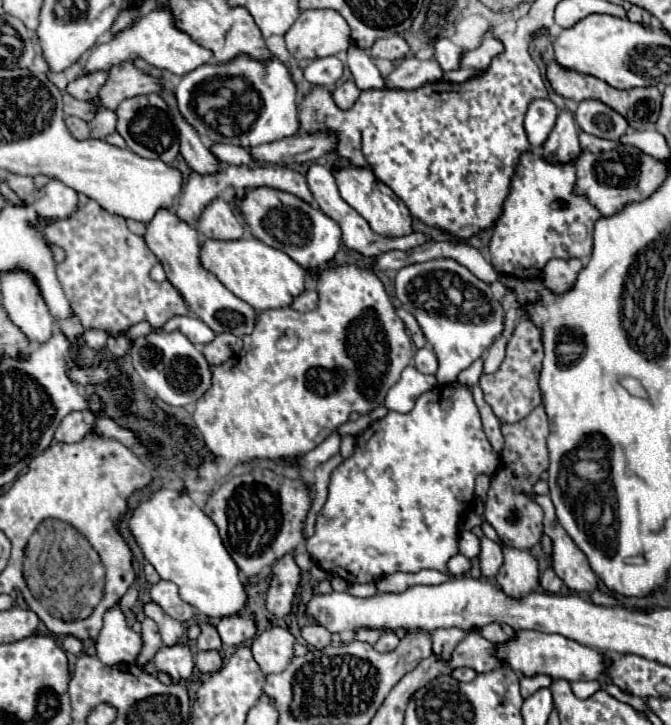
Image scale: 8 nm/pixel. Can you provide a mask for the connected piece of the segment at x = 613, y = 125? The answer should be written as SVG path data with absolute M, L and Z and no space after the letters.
M599 100L579 102L579 108L575 112L575 122L587 134L593 134L593 136L599 136L605 140L615 140L615 142L627 130L625 118Z

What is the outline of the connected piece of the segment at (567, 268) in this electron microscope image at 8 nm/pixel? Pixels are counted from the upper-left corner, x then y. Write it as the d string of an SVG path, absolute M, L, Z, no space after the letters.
M577 258L571 260L549 260L545 266L545 288L557 296L561 296L561 292L569 292L569 288L573 288L573 280L577 280L577 272L581 272L583 262Z

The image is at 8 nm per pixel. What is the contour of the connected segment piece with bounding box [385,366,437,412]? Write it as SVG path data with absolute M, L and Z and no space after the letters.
M407 366L403 370L399 382L387 392L385 406L395 412L409 412L409 410L413 410L415 400L435 386L437 386L435 376L421 374L415 366Z

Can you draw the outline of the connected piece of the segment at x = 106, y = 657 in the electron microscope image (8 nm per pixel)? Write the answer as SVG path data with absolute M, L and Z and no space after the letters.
M113 608L113 612L107 612L103 628L95 640L95 656L109 666L119 662L133 664L139 650L141 636L127 626L121 610Z

